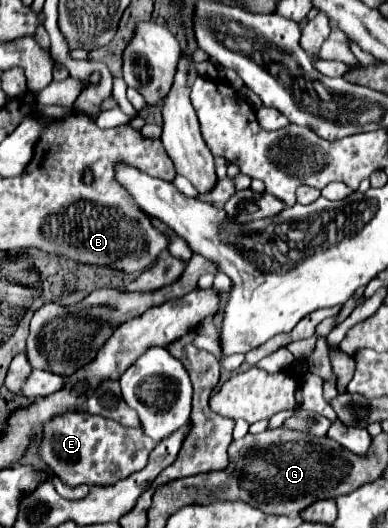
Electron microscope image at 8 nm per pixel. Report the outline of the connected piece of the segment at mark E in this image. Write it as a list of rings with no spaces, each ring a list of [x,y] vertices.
[[[87,411],[65,413],[49,421],[43,429],[41,457],[49,471],[61,477],[67,485],[109,485],[115,479],[127,477],[141,471],[147,463],[147,455],[157,443],[149,439],[143,429],[129,429],[105,419],[101,415],[91,415]]]

